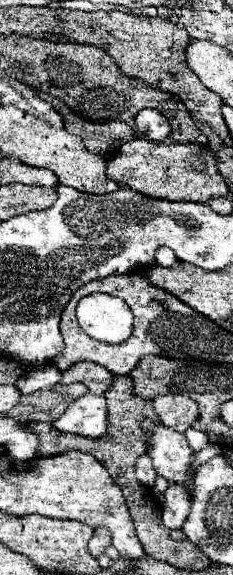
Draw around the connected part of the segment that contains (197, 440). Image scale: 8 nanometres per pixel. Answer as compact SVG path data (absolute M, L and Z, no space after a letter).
M189 428L185 432L185 438L187 438L187 442L189 442L189 446L193 450L201 450L203 446L209 444L209 436L205 432L201 432L201 430L195 430L195 428Z

